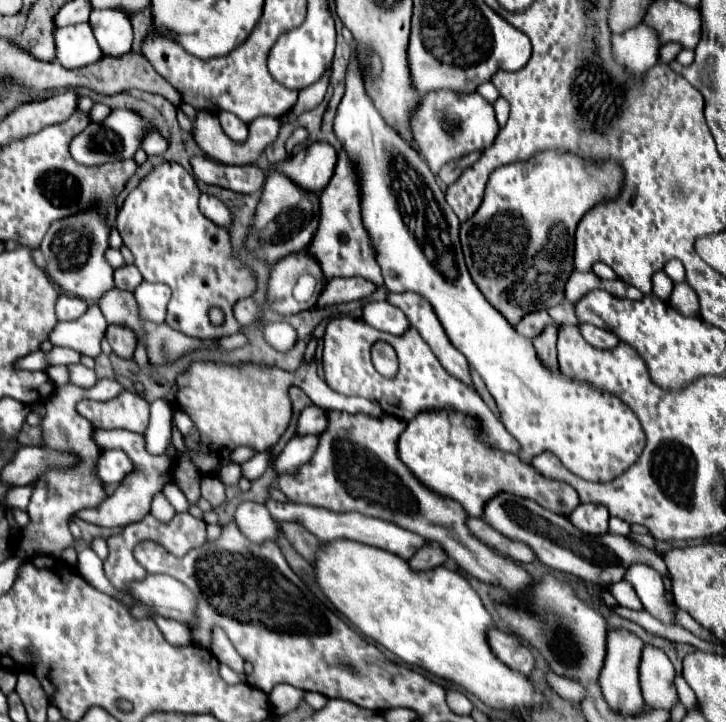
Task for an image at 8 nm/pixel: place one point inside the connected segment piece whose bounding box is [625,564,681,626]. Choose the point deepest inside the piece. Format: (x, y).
(648, 584)

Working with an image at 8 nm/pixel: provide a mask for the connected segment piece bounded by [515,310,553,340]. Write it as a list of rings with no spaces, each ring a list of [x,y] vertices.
[[[541,310],[541,312],[533,312],[533,314],[527,314],[519,324],[517,324],[517,332],[529,340],[533,340],[535,336],[539,336],[549,324],[553,324],[553,318]]]

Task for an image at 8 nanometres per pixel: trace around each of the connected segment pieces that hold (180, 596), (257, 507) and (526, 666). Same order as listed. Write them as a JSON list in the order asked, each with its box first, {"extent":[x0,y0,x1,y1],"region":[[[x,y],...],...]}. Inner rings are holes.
[{"extent":[131,574,197,626],"region":[[[149,574],[131,586],[135,598],[151,606],[159,616],[177,620],[185,626],[197,624],[197,608],[193,592],[179,580],[165,574]]]},{"extent":[235,502,279,544],"region":[[[255,502],[239,504],[235,512],[235,522],[239,524],[239,530],[243,532],[243,536],[247,540],[253,540],[253,544],[277,542],[279,538],[279,526],[269,516],[263,504],[255,504]]]},{"extent":[489,628,535,676],"region":[[[493,628],[493,630],[489,630],[489,644],[491,644],[493,652],[497,654],[497,658],[503,660],[509,668],[513,668],[521,674],[527,674],[527,676],[533,672],[533,668],[535,668],[533,654],[515,634]]]}]

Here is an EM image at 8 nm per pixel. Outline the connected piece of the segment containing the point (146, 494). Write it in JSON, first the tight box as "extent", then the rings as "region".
{"extent":[73,430,179,528],"region":[[[97,430],[95,432],[95,442],[97,442],[97,446],[101,450],[111,450],[111,448],[123,450],[129,456],[129,460],[133,462],[133,472],[119,484],[115,494],[111,494],[99,508],[81,510],[81,512],[77,512],[73,516],[83,518],[87,522],[97,522],[99,526],[107,526],[107,528],[127,526],[131,522],[139,522],[143,516],[149,514],[153,496],[163,492],[163,488],[169,482],[173,482],[173,472],[175,472],[175,468],[179,464],[179,452],[177,452],[175,444],[169,442],[169,446],[167,446],[167,450],[163,454],[151,454],[147,450],[145,436],[137,434],[137,432],[127,432],[127,430]]]}

